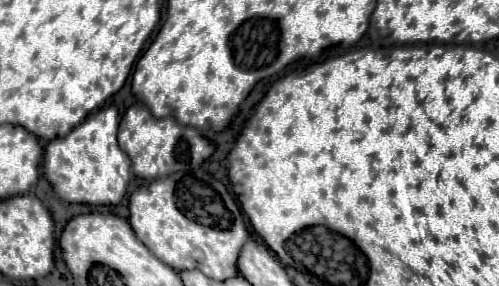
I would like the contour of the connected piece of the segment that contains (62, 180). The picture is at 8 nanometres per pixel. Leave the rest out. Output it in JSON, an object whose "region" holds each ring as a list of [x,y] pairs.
{"region":[[[110,104],[88,114],[66,138],[46,144],[42,172],[62,200],[78,204],[118,204],[122,200],[130,180],[130,158],[120,150],[116,132],[118,108]]]}

